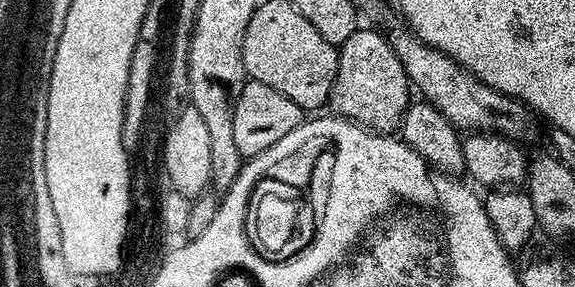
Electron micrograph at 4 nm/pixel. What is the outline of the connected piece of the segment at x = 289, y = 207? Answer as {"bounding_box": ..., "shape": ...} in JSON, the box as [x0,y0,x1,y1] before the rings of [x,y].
{"bounding_box":[242,168,312,265],"shape":[[[261,168],[261,171],[256,171],[253,174],[254,184],[250,189],[250,194],[246,194],[243,198],[243,231],[242,235],[245,238],[246,245],[253,249],[254,255],[259,259],[262,264],[280,264],[285,265],[285,263],[292,263],[293,259],[296,256],[299,256],[300,253],[304,251],[312,243],[311,241],[311,210],[309,210],[309,206],[307,206],[307,202],[303,200],[303,196],[297,192],[297,190],[291,190],[289,188],[289,182],[287,180],[283,180],[281,176],[279,176],[279,170],[277,170],[277,174],[272,174],[271,171],[267,168]]]}

